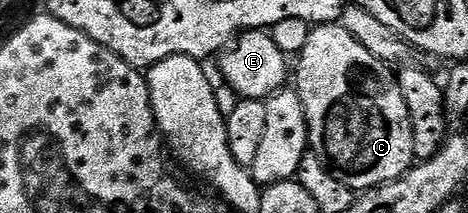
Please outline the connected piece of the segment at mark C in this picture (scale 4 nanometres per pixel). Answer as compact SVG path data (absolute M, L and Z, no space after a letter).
M338 23L315 26L308 37L308 45L297 56L298 84L296 90L304 105L304 117L310 138L309 150L320 157L331 173L355 193L391 183L400 178L409 167L414 166L414 142L408 105L398 87L395 72L382 60L376 58L348 29Z

